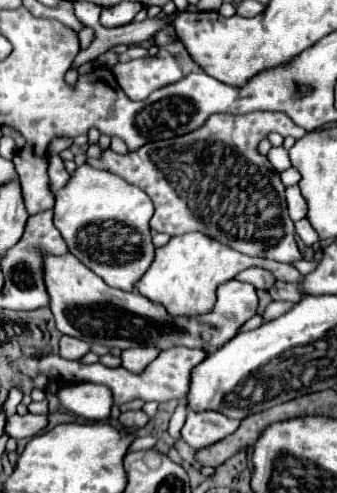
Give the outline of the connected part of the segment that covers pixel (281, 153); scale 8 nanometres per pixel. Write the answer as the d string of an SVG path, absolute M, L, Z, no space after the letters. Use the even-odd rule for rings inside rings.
M272 147L268 151L268 161L274 165L276 171L284 171L290 167L290 159L288 159L288 151L284 147Z

